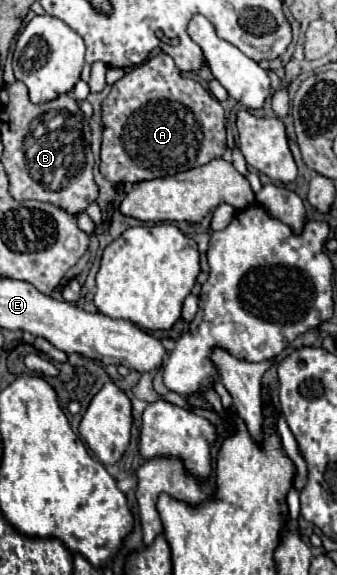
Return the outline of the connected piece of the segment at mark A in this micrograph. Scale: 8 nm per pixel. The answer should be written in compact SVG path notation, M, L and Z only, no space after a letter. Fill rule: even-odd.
M160 52L152 60L134 66L128 74L124 74L124 78L114 82L110 94L102 102L100 174L112 184L138 184L202 166L226 152L224 122L226 118L220 102L198 82L182 76L172 56Z

